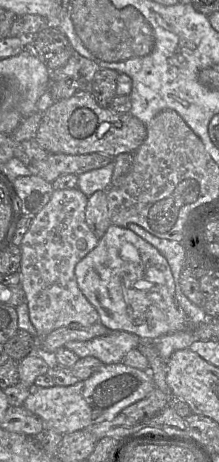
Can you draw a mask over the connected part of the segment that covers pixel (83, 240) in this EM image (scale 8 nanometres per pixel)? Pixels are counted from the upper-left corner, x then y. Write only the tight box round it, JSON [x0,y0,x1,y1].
[20,188,100,348]

